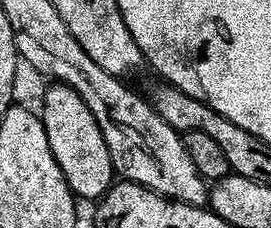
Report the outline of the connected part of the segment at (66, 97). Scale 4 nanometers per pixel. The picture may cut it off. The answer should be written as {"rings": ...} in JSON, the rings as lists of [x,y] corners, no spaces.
{"rings":[[[49,85],[53,86],[46,88],[39,109],[41,123],[47,132],[47,144],[51,144],[51,152],[74,195],[78,199],[100,200],[115,181],[107,140],[103,140],[103,132],[95,116],[91,116],[91,108],[83,104],[81,97],[70,86]]]}

